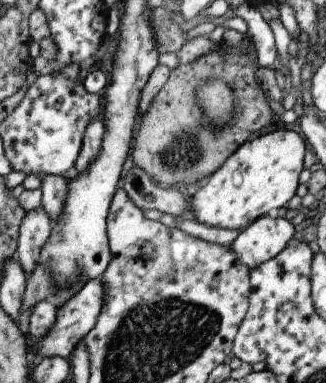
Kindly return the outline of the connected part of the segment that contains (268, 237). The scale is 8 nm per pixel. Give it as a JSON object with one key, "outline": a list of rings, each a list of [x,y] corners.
{"outline":[[[267,214],[251,221],[229,246],[235,258],[251,270],[277,256],[295,236],[295,231],[286,219]]]}

